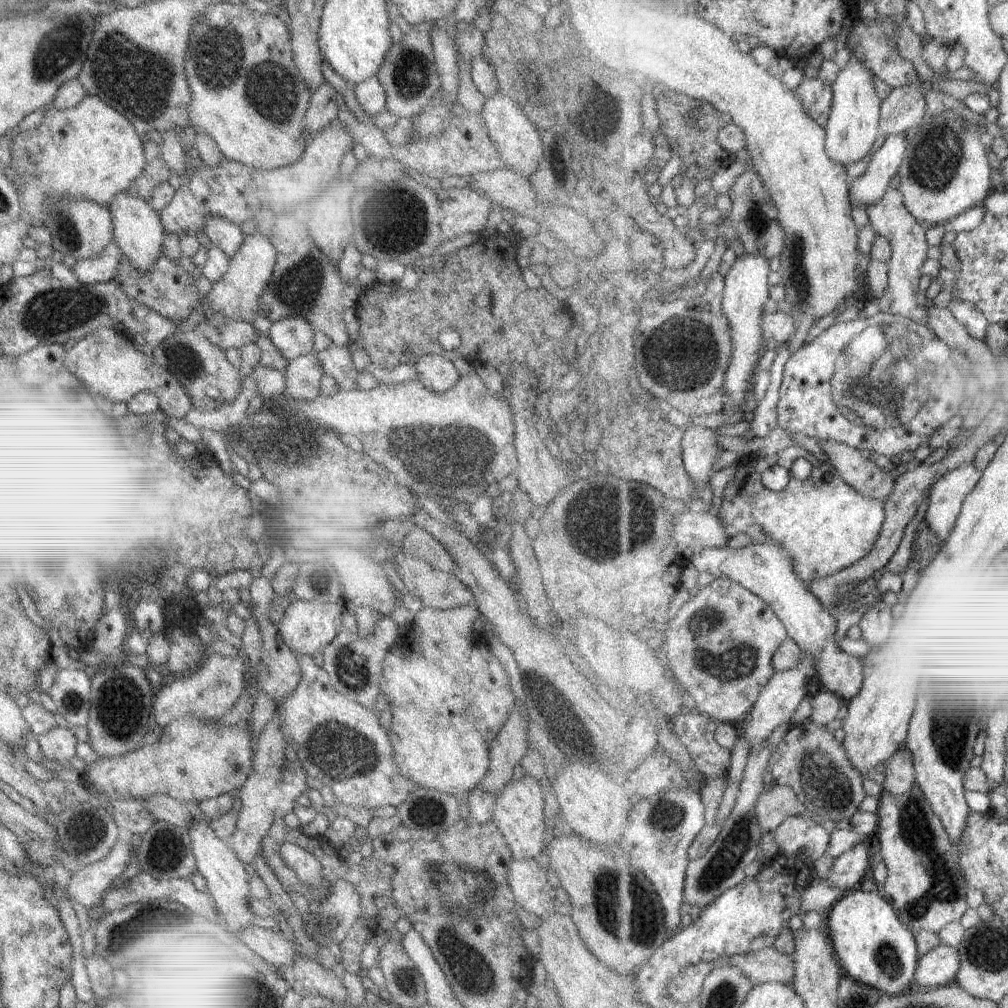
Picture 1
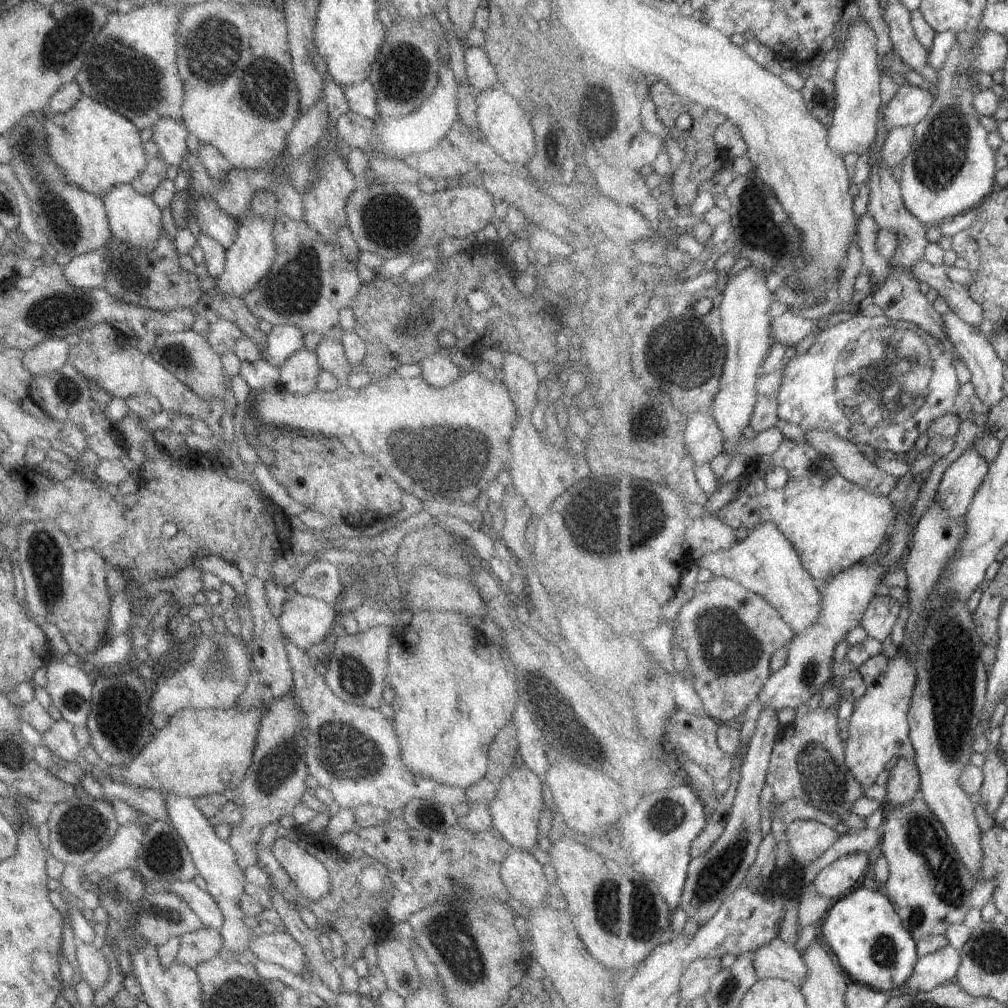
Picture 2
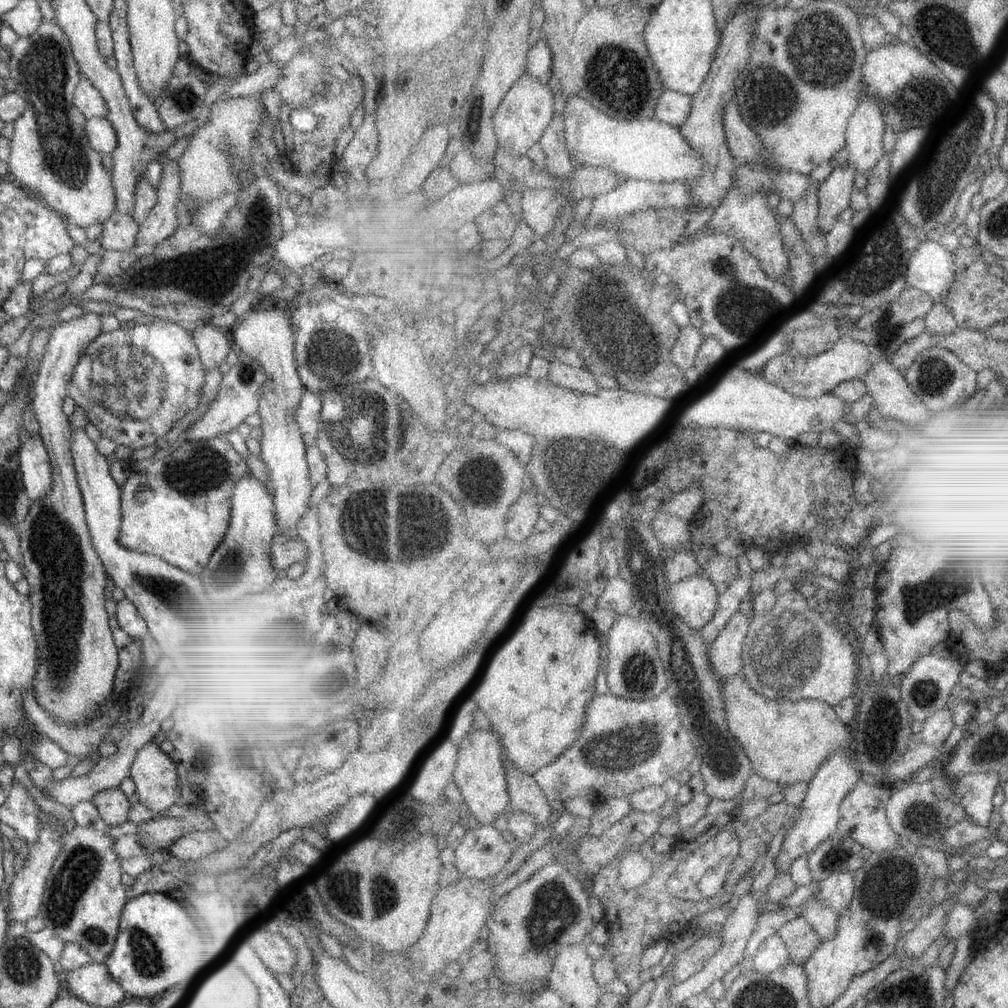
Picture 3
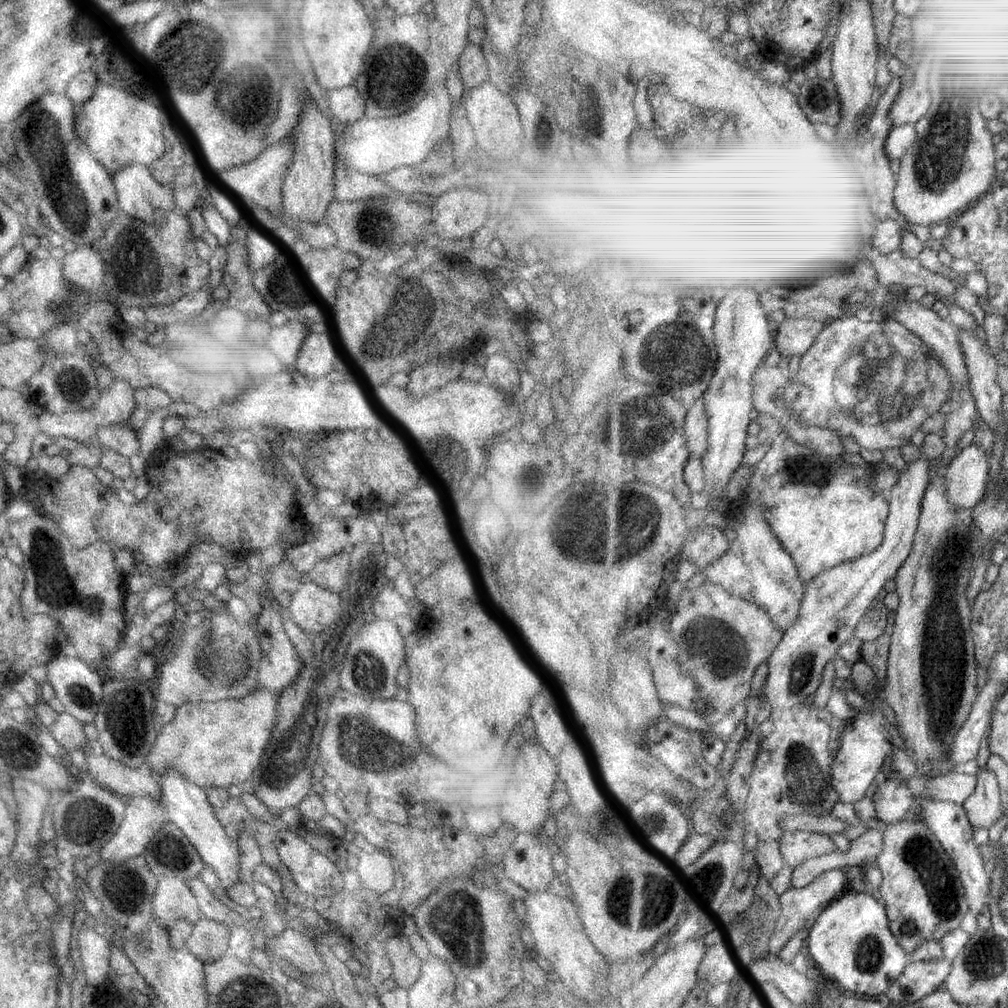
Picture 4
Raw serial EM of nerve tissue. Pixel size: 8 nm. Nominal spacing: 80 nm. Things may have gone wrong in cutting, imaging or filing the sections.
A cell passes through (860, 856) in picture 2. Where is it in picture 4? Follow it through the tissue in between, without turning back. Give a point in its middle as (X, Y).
(797, 904)

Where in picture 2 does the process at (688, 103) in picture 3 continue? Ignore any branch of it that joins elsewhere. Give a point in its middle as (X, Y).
(361, 98)

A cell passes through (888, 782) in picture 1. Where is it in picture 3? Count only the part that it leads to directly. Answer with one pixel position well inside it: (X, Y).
(112, 804)

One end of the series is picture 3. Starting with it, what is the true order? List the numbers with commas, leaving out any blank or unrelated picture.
3, 4, 2, 1

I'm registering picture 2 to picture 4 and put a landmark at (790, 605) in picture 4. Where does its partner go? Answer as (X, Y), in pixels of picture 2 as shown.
(803, 596)

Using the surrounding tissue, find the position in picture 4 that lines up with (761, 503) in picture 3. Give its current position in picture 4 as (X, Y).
(241, 508)

